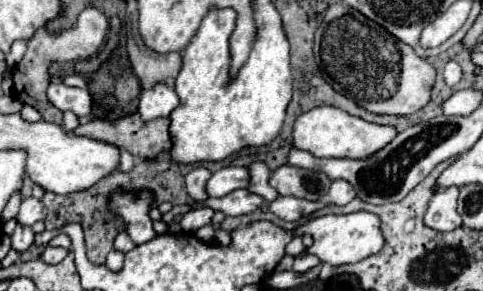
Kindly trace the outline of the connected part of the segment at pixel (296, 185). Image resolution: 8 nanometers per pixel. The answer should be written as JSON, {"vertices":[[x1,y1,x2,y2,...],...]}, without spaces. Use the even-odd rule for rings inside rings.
{"vertices":[[281,166,271,174,269,184,281,196,295,196,305,200,319,200,329,192,331,180,323,172,303,170,295,166]]}

